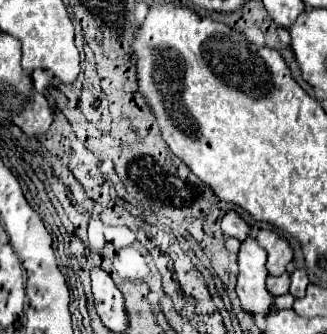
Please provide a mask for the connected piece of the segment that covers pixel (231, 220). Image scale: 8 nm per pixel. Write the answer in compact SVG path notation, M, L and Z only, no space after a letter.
M230 210L224 220L222 220L222 230L226 236L232 236L232 238L238 238L240 242L246 240L246 236L250 236L252 228L244 222L244 218L240 218L234 210Z

